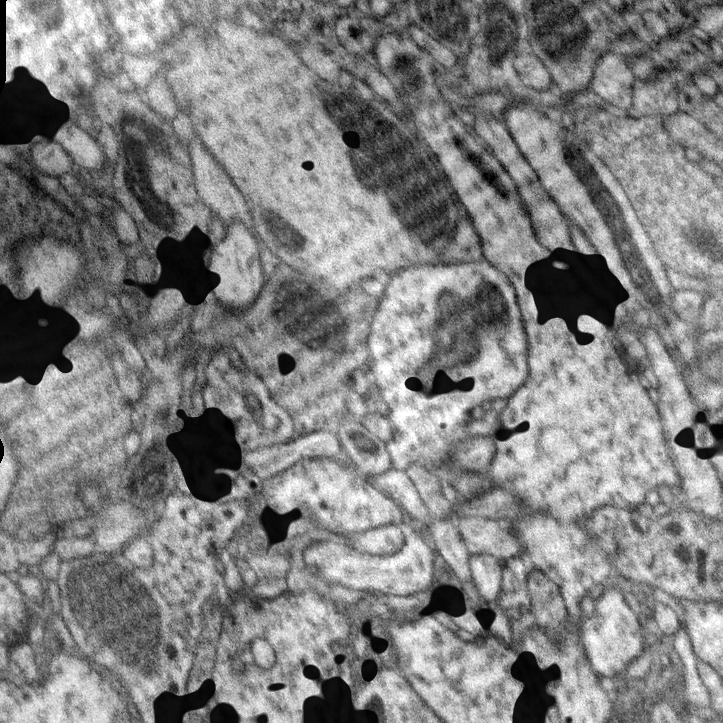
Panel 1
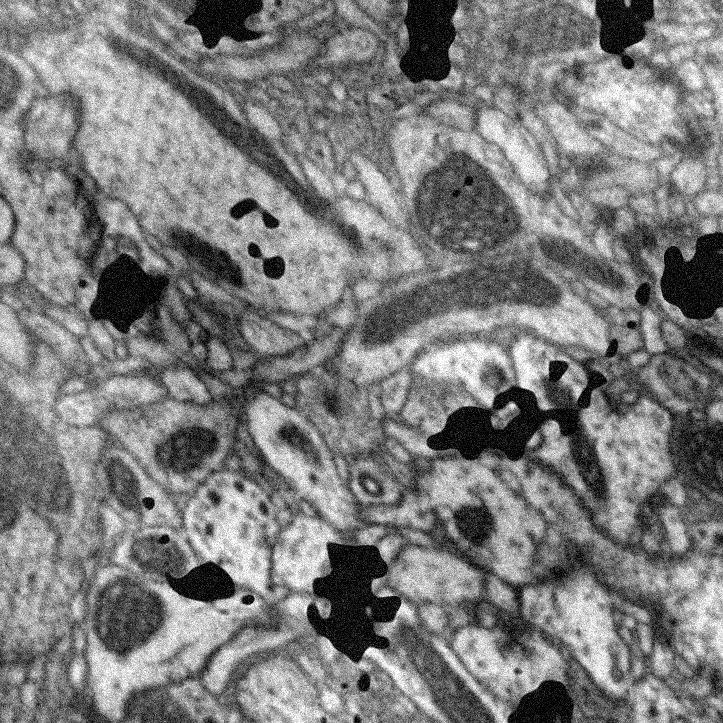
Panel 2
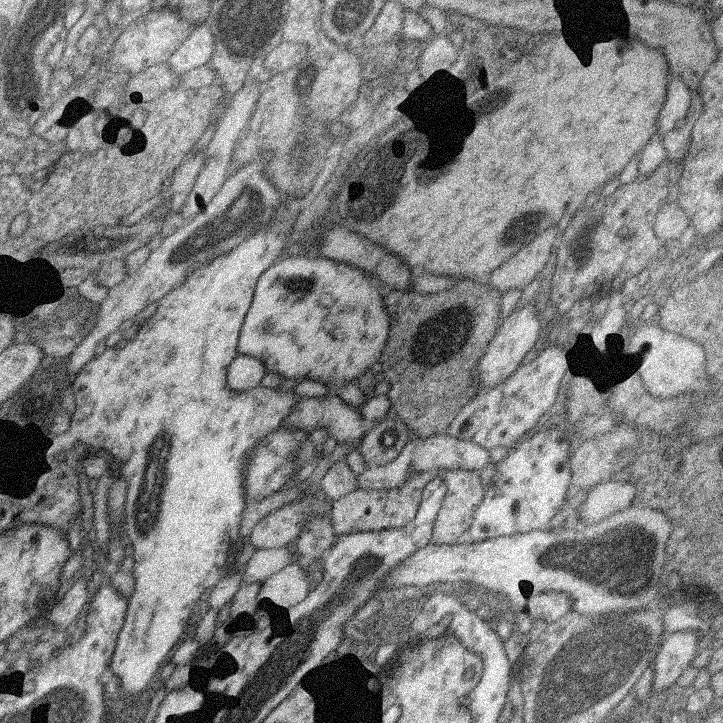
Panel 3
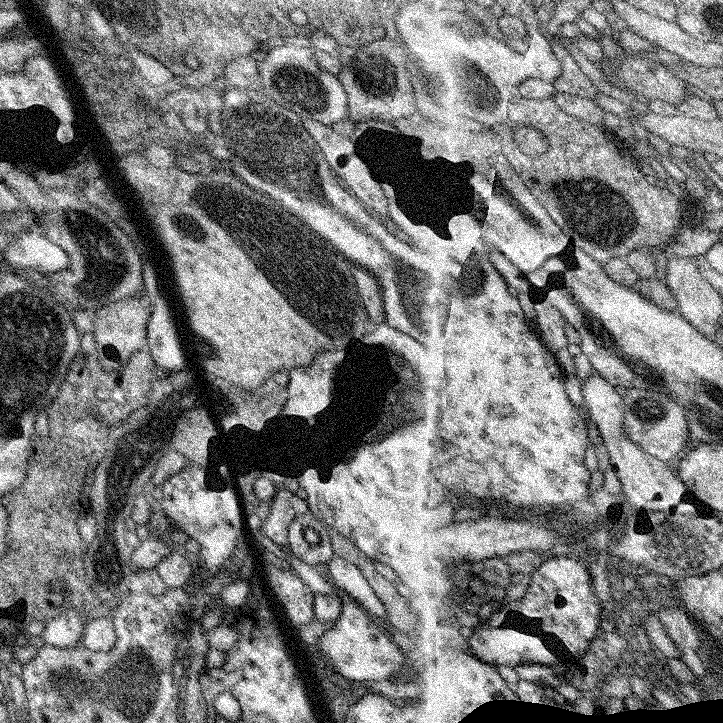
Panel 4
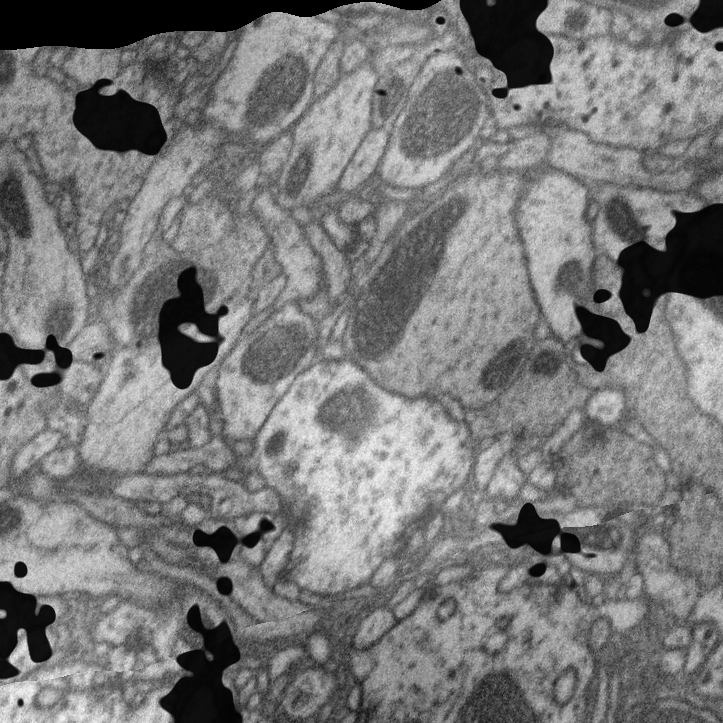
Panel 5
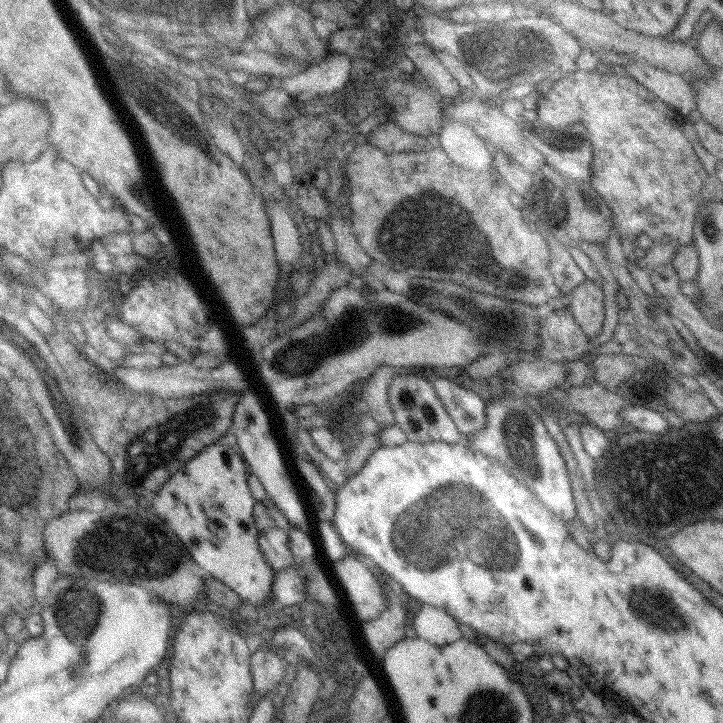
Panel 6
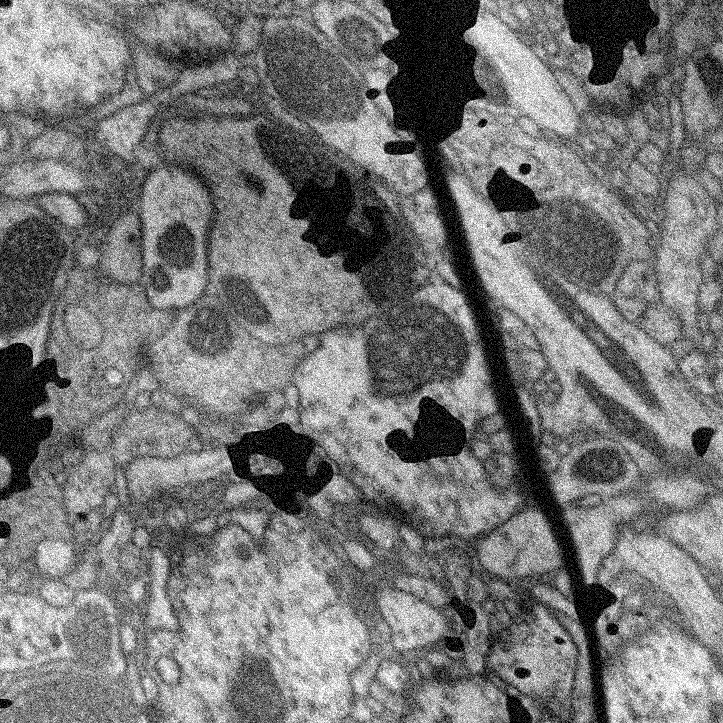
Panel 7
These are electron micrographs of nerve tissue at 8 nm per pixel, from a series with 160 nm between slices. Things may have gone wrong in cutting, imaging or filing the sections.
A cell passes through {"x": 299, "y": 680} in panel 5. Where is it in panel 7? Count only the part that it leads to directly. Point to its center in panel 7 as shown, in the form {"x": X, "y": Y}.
{"x": 416, "y": 626}

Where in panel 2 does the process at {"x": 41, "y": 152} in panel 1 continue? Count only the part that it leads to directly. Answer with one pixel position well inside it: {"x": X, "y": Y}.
{"x": 5, "y": 268}

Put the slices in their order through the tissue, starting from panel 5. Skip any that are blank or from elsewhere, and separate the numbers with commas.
5, 7, 4, 1, 3, 2, 6

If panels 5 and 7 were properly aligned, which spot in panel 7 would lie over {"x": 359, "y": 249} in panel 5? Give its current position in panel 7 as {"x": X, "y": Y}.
{"x": 399, "y": 180}

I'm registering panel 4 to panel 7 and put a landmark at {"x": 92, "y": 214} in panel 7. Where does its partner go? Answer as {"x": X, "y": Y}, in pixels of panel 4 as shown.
{"x": 98, "y": 257}

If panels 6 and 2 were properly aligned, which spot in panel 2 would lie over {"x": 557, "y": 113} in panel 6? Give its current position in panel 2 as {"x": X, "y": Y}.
{"x": 587, "y": 97}

